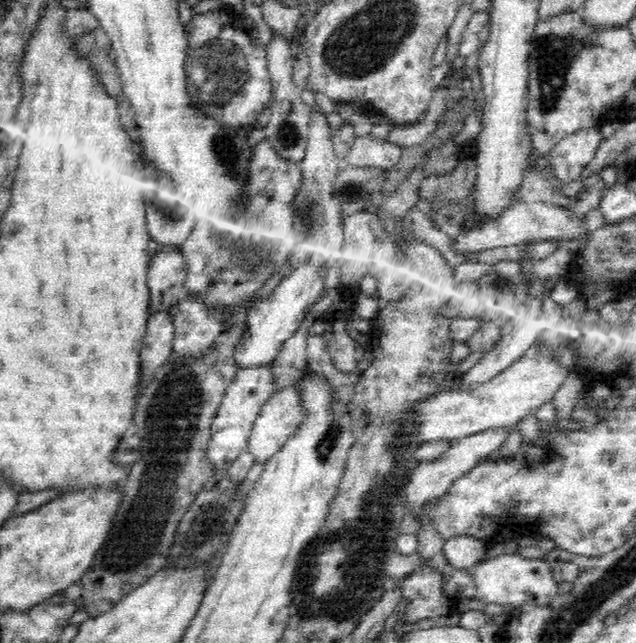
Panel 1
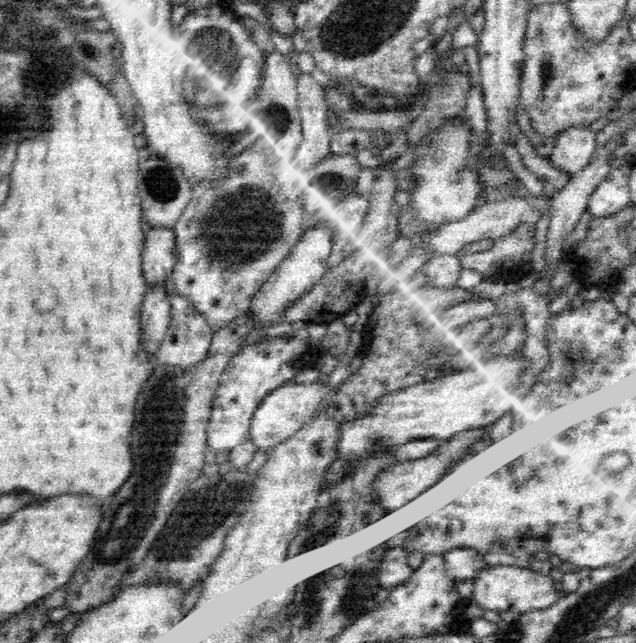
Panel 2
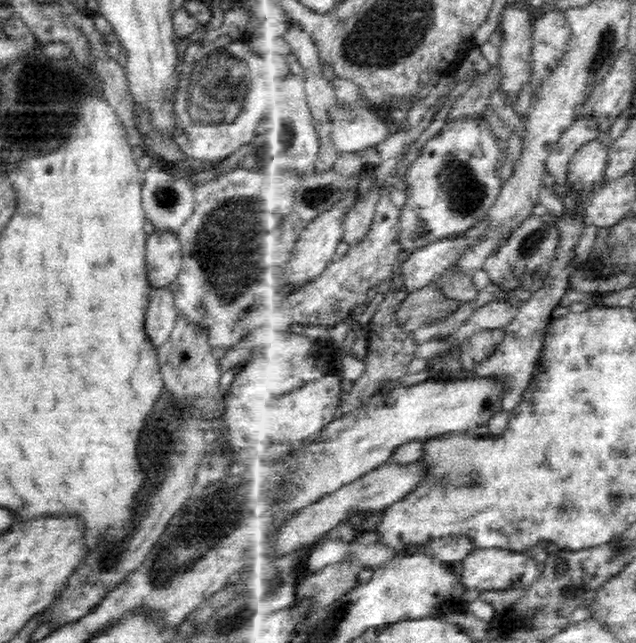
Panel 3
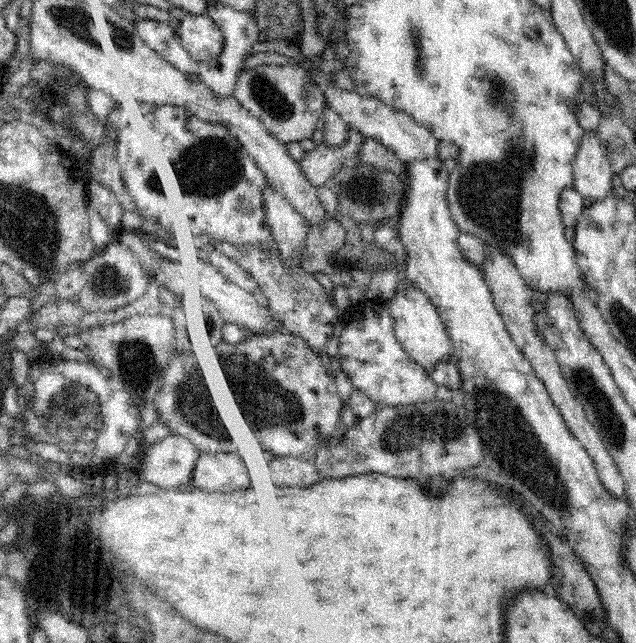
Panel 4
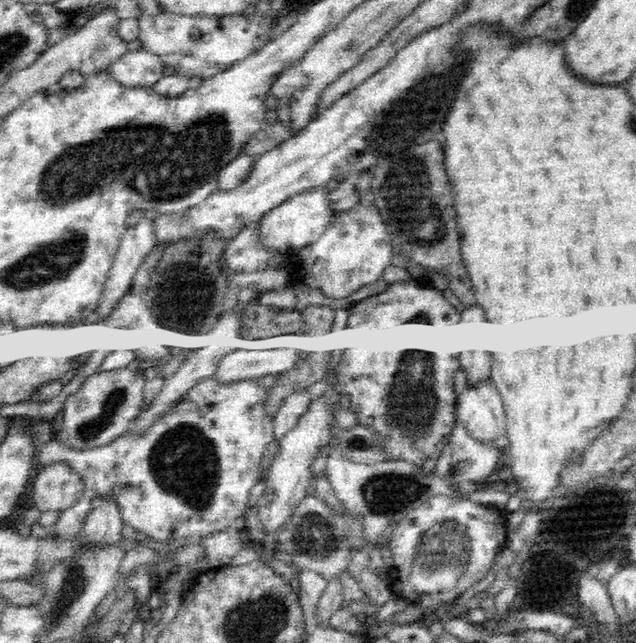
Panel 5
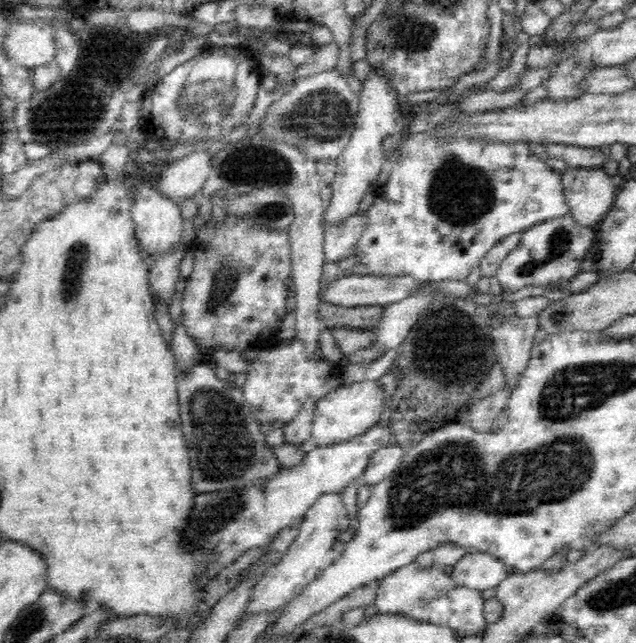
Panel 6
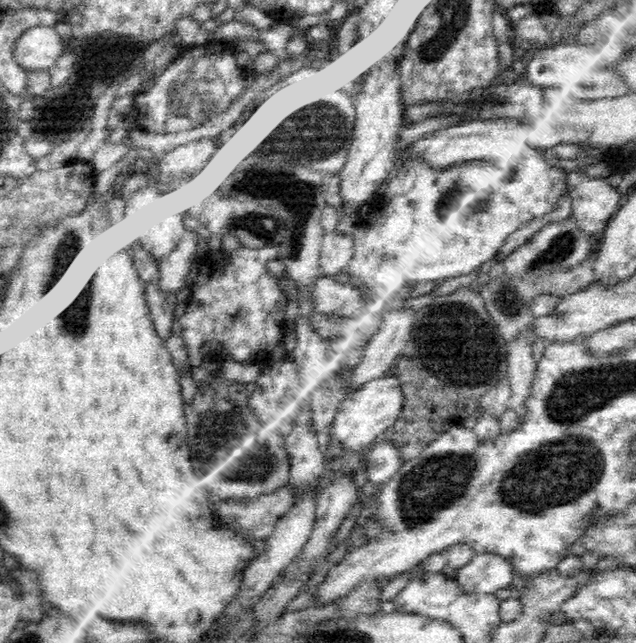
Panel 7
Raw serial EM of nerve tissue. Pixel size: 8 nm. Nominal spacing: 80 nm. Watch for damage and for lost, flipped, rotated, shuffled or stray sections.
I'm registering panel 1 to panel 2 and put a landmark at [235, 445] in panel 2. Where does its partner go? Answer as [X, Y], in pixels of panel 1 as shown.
[241, 453]

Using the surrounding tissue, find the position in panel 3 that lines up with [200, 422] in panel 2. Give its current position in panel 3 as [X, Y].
[201, 433]

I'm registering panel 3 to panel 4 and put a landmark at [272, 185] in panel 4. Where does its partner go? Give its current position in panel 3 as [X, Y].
[449, 255]

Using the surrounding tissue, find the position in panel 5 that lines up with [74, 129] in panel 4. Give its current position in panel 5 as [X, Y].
[161, 594]

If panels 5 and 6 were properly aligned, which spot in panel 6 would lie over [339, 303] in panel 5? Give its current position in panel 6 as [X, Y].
[296, 331]

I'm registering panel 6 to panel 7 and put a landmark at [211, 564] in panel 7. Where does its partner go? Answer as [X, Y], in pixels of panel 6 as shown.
[206, 567]

